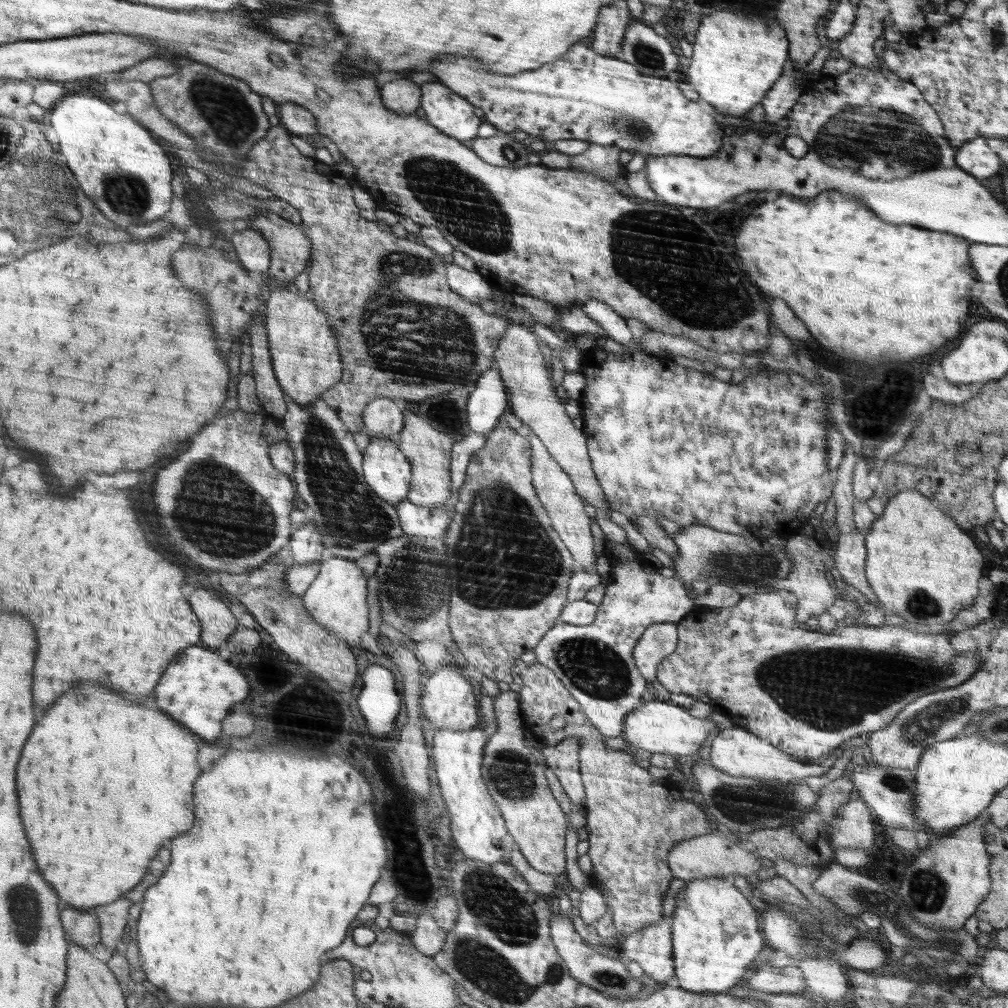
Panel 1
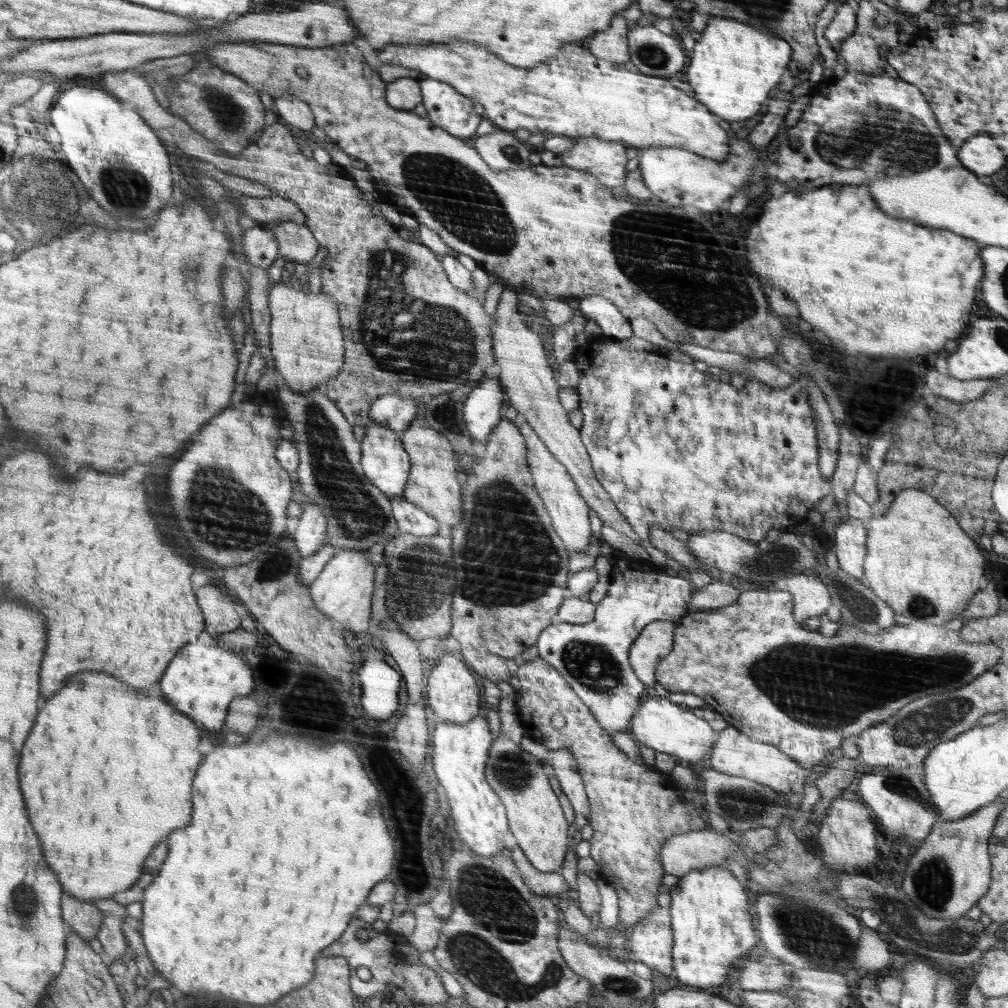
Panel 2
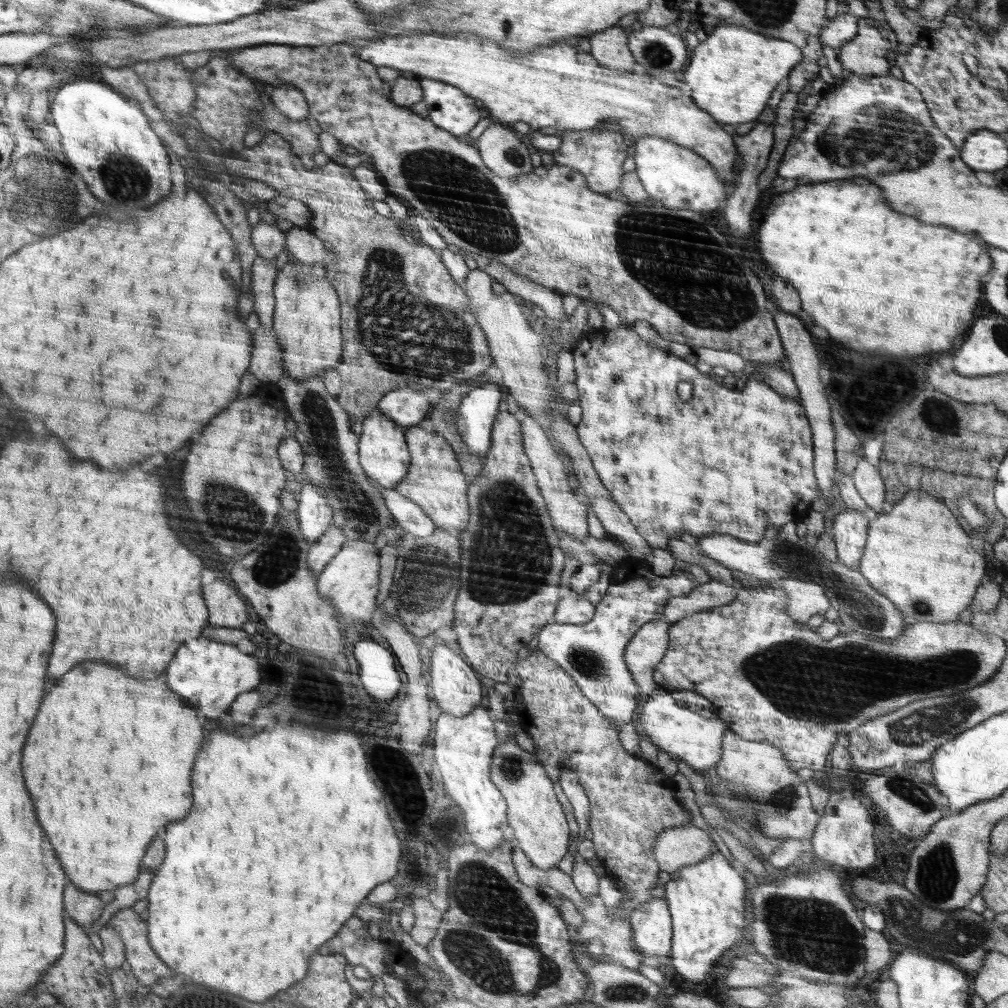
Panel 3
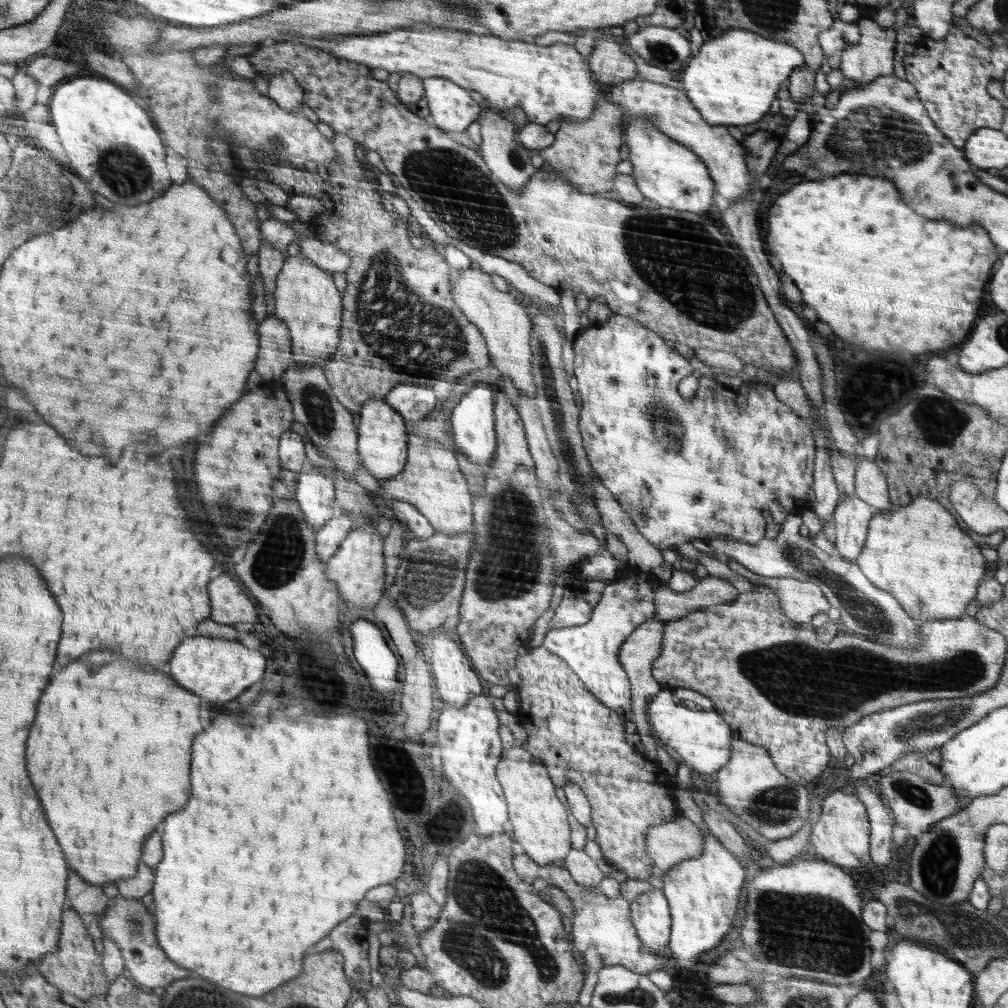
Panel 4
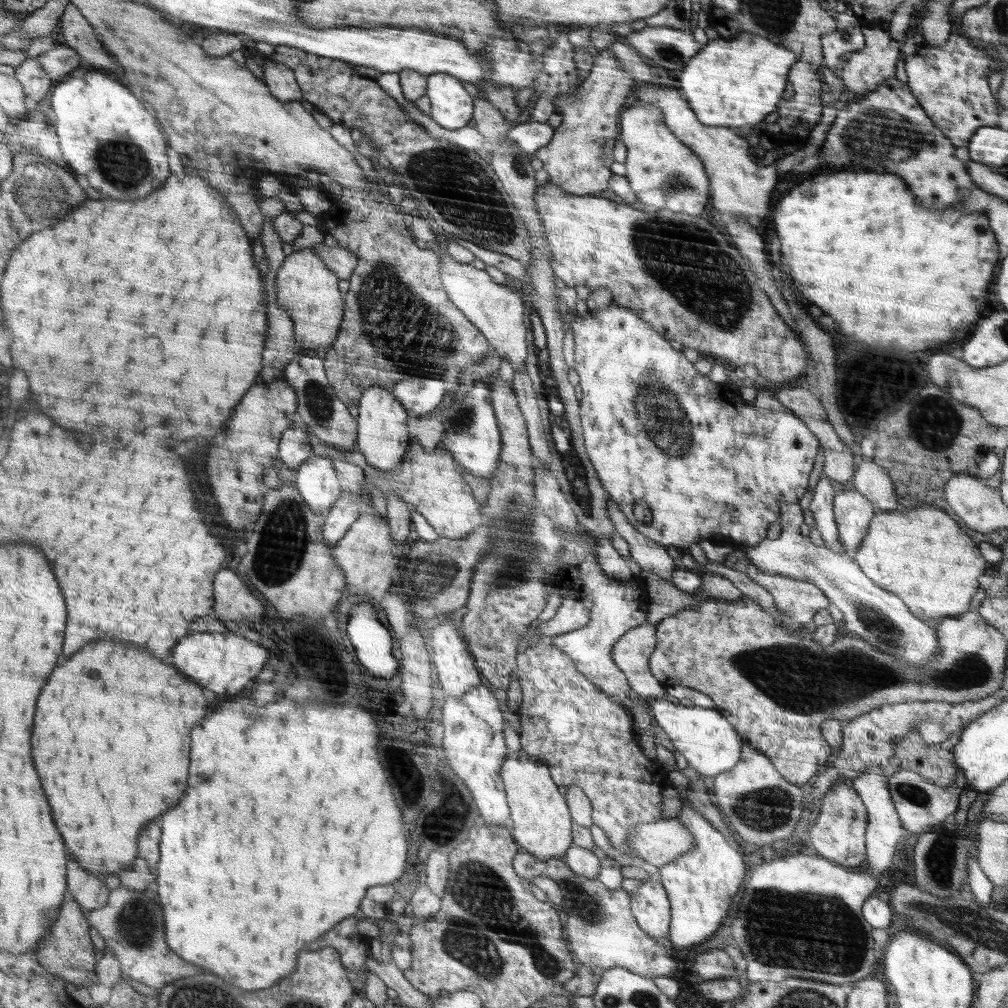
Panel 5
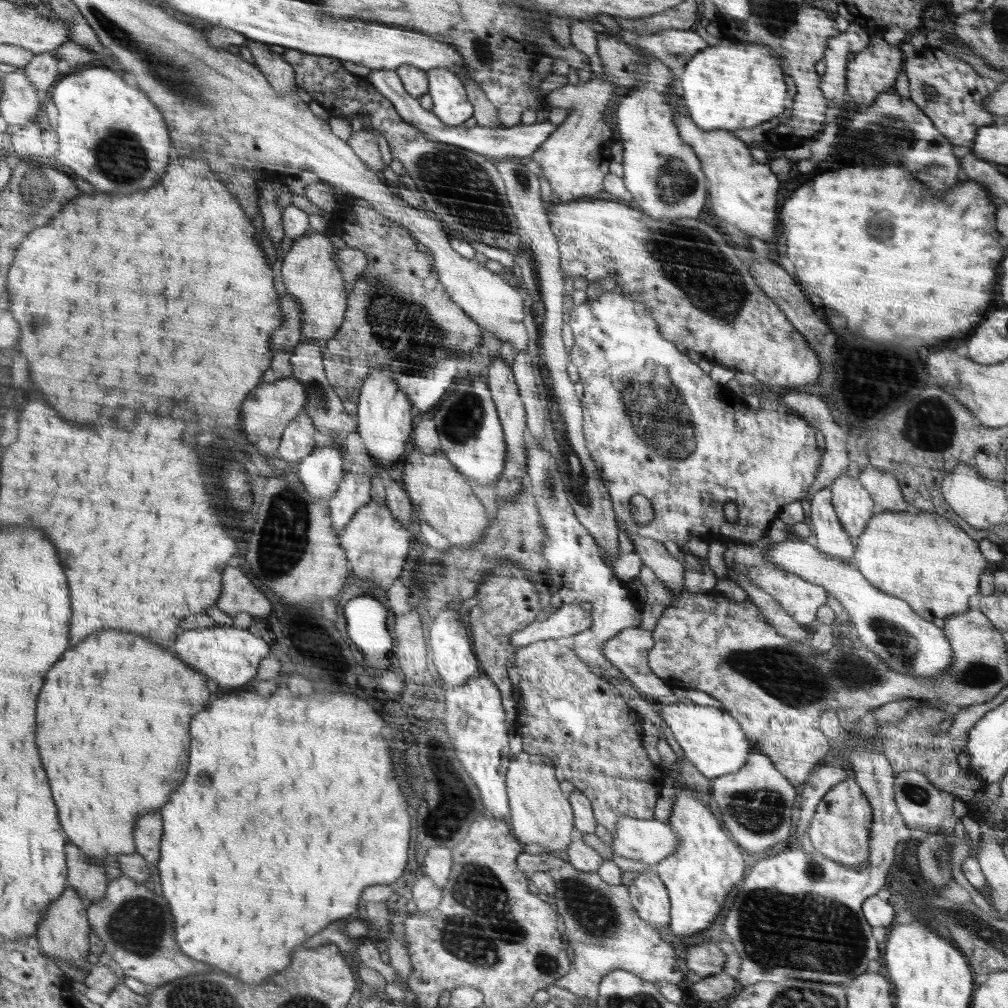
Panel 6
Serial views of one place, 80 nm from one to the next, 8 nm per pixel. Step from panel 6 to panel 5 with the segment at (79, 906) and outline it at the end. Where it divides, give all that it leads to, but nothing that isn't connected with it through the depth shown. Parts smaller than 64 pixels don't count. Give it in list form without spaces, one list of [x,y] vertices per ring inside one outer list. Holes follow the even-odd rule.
[[[67,898],[56,920],[49,936],[43,938],[39,944],[37,958],[41,966],[45,967],[46,972],[55,974],[74,986],[92,986],[97,982],[97,972],[92,972],[94,968],[97,968],[96,958],[94,958],[94,948],[92,948],[90,934],[88,934],[88,928],[91,926],[88,926],[88,920],[80,912],[80,905],[73,898]],[[66,970],[82,970],[82,972],[66,972]]]

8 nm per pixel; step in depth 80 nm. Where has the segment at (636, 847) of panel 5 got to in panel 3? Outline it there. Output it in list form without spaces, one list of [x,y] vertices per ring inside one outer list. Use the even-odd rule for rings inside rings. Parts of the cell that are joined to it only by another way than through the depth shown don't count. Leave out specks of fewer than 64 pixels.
[[[693,826],[674,827],[658,834],[653,855],[664,872],[692,866],[710,857],[717,850],[708,832]]]

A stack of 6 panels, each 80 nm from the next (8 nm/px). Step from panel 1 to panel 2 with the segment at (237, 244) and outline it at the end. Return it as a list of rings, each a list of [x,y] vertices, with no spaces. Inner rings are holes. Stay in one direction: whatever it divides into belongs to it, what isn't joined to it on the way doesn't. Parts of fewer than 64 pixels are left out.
[[[261,224],[244,235],[244,249],[252,268],[268,269],[278,256],[278,243],[274,233]]]

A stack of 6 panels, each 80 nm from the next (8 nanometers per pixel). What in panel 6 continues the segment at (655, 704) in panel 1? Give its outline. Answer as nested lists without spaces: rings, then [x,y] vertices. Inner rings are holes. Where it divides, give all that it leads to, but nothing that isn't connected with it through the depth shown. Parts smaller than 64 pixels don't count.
[[[664,700],[659,715],[668,724],[685,758],[706,779],[712,781],[724,774],[736,772],[748,761],[749,754],[752,752],[752,743],[742,729],[741,723],[728,711],[722,708],[701,706],[693,702],[685,704],[676,700]]]

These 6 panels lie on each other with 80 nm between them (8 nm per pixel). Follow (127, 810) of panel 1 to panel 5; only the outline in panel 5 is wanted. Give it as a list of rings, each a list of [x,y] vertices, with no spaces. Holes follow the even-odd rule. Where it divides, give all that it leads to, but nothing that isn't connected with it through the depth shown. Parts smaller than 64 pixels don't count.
[[[112,640],[94,642],[94,646],[86,646],[70,662],[54,668],[54,678],[48,678],[38,698],[38,726],[32,730],[32,760],[40,784],[48,792],[46,798],[54,824],[66,840],[64,846],[90,874],[105,878],[121,872],[122,868],[131,868],[139,854],[138,838],[146,829],[144,826],[159,821],[184,796],[192,728],[204,718],[208,706],[202,689],[182,676],[177,668],[166,666],[142,648]]]

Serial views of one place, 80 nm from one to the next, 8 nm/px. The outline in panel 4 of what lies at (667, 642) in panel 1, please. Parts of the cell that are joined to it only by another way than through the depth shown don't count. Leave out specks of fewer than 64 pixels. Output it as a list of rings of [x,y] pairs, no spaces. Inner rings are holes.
[[[653,620],[646,621],[644,625],[640,625],[628,638],[625,644],[621,646],[620,661],[625,667],[626,674],[630,677],[630,682],[633,683],[633,707],[634,714],[631,721],[636,724],[637,733],[640,735],[641,743],[644,745],[646,757],[650,761],[657,761],[658,743],[652,735],[652,725],[647,719],[648,703],[651,697],[656,696],[661,692],[661,683],[653,677],[653,662],[656,661],[662,652],[662,634],[664,632],[664,621]]]

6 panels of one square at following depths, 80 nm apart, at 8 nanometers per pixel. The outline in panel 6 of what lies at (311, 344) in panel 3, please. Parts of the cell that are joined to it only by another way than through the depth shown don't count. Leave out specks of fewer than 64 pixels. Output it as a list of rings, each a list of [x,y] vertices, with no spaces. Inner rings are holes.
[[[314,231],[294,238],[290,251],[277,266],[283,295],[296,299],[302,309],[302,342],[322,341],[324,344],[331,341],[345,321],[349,295],[344,291],[344,275],[334,259],[337,250],[324,232]]]

